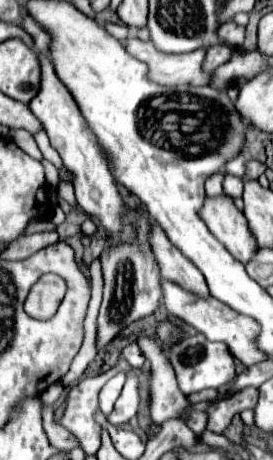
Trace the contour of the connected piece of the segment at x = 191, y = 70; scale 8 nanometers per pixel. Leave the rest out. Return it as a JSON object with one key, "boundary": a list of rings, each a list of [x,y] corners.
{"boundary":[[[138,38],[126,40],[126,50],[148,64],[150,78],[158,84],[194,84],[194,86],[210,86],[212,72],[206,72],[204,58],[206,48],[198,48],[186,54],[162,54],[154,50],[150,42],[142,42]]]}

